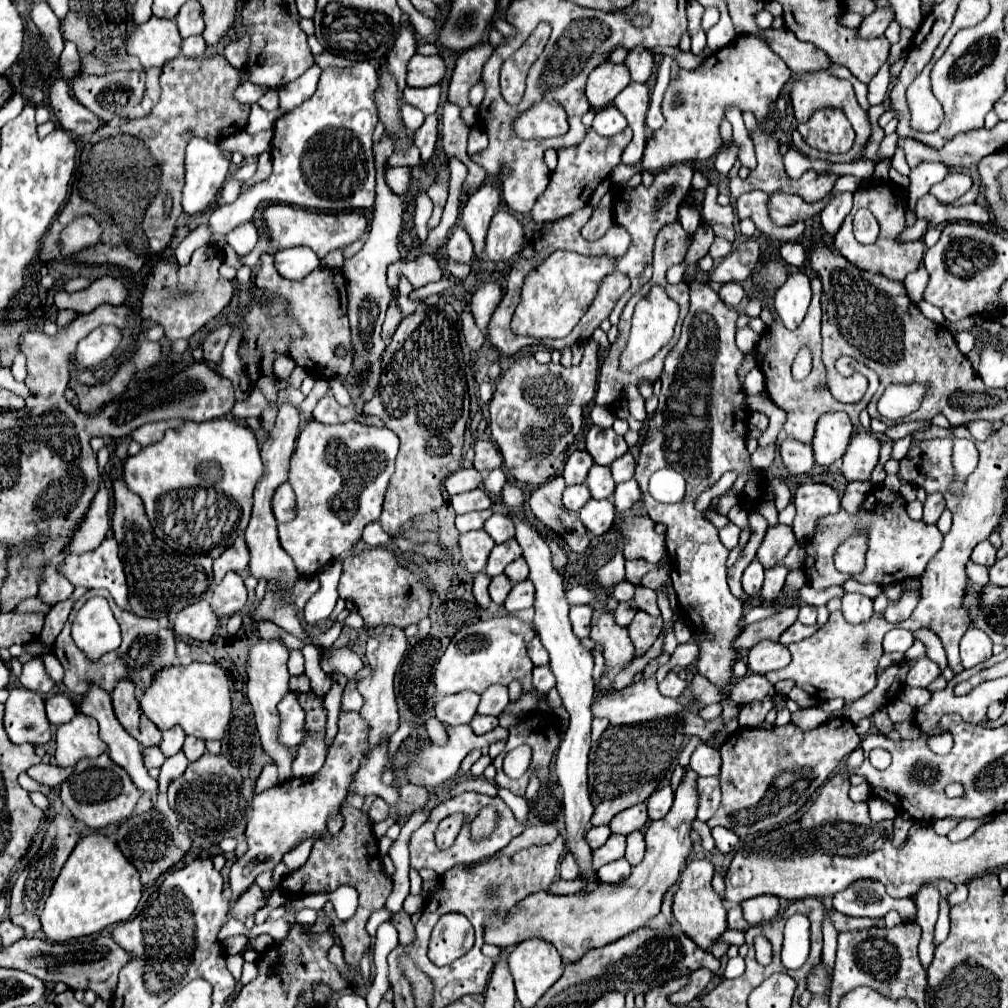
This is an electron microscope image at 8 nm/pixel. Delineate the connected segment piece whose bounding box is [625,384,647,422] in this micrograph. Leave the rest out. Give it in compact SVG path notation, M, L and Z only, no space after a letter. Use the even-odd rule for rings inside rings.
M633 384L627 388L625 398L627 398L627 402L629 402L629 412L631 412L631 416L633 416L635 420L643 422L643 420L647 418L647 412L645 412L645 406L643 406L645 400L643 400L643 396L639 394L639 390L637 390Z

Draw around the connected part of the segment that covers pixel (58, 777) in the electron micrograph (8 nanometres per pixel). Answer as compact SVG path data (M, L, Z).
M37 764L31 766L26 771L28 776L33 780L37 780L39 784L47 784L47 786L59 786L61 782L67 780L67 776L71 774L71 768L59 768L55 764Z

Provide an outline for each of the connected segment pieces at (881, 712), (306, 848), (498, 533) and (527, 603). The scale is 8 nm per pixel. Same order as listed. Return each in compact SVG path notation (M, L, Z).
M886 707L876 710L872 717L880 733L887 735L892 731L893 723L887 715Z
M314 836L313 838L303 841L299 846L285 854L282 862L286 865L290 872L298 870L307 861L311 853L312 846L316 841L314 839L318 839L318 837Z
M493 514L487 522L485 522L485 532L497 542L505 542L509 538L515 536L515 524L507 514Z
M523 580L523 582L517 582L513 586L513 590L509 592L507 600L505 600L505 608L507 612L519 612L523 608L531 608L535 602L535 590L533 590L533 582L529 580Z

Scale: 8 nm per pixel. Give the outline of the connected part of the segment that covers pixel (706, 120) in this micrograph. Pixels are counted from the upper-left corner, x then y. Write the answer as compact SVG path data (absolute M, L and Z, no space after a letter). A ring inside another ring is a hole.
M739 36L729 46L713 52L699 68L679 70L677 78L669 82L669 88L663 96L663 116L665 124L651 134L643 152L643 168L647 172L657 172L661 168L679 164L709 160L719 152L723 140L719 136L719 122L723 120L723 110L727 104L733 104L741 110L751 110L759 122L767 122L771 104L777 100L781 88L789 82L791 70L761 42L761 38ZM675 94L681 94L683 106L673 108L671 100Z

